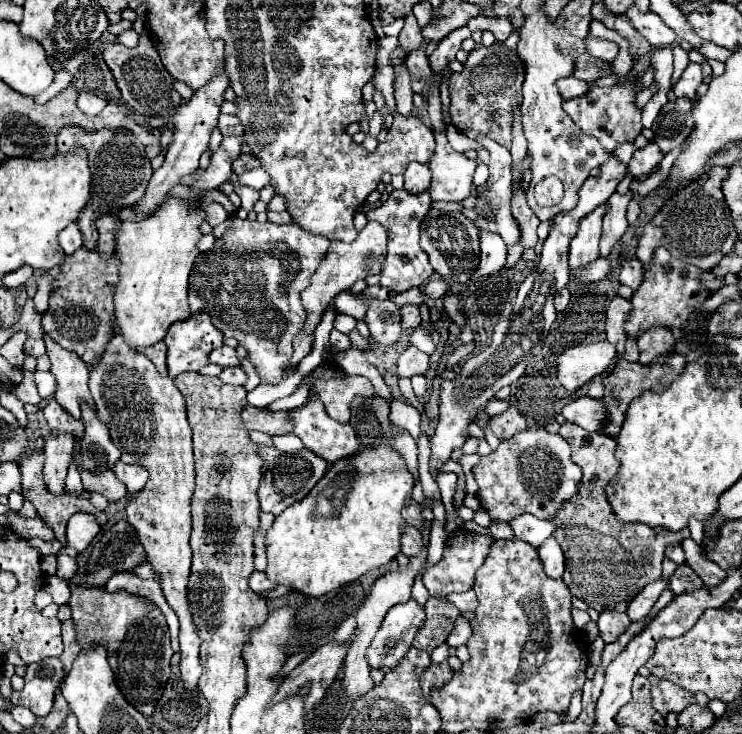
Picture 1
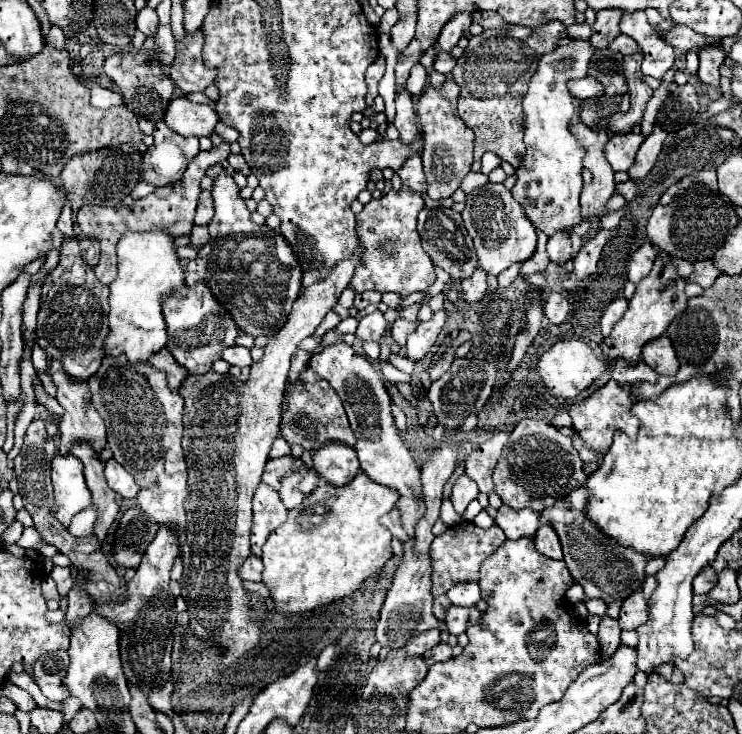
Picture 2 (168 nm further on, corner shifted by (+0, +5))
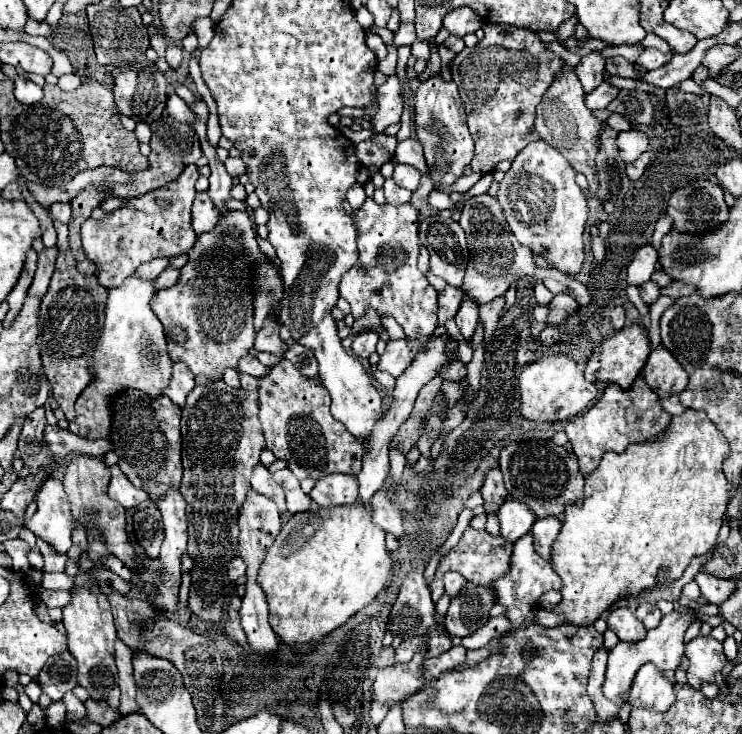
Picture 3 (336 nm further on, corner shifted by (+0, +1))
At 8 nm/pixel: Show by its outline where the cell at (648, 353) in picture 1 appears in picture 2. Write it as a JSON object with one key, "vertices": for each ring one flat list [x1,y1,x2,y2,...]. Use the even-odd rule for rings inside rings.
{"vertices":[[667,336,655,338,655,342,649,342,649,346,645,346,641,356,643,356,641,360,661,376,675,376,679,370,679,360]]}

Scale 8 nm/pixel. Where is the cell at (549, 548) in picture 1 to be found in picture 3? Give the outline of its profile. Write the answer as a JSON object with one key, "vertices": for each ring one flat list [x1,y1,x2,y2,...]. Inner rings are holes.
{"vertices":[[543,518,535,520,533,524,533,538,535,538,535,550,543,560,551,560,553,552,553,542,561,530,561,520,559,518]]}

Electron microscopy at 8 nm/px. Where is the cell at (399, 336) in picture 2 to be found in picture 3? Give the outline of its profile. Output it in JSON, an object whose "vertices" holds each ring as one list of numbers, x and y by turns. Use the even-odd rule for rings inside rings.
{"vertices":[[405,338,403,340,389,340,387,350,385,350,385,354,381,354,377,368,385,370,397,378,405,372,405,368,411,364,411,360,413,360,411,348,409,348]]}

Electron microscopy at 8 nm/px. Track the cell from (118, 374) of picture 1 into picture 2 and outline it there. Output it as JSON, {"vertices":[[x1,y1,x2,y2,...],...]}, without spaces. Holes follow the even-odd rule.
{"vertices":[[103,358,99,372,89,380,89,390,95,410,105,420,107,446,113,458,121,462,125,470,135,478,141,492,137,494,137,506,149,514,159,524,175,526,179,524,179,540,185,542,185,498,187,498,187,464,181,450,183,434,183,398,179,392,171,392,163,372,155,370,151,364,131,364,127,358]]}

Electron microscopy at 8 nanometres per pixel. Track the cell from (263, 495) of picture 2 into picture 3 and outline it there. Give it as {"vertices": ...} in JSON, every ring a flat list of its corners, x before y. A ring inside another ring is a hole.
{"vertices":[[259,464,255,468,255,472,251,476,251,488,257,490,259,494,265,494,267,498,273,498,273,502,277,502,277,508,281,510,281,518,285,518,285,512,287,512,287,508,285,508,285,494,281,490,281,486,271,478,269,470,263,464]]}

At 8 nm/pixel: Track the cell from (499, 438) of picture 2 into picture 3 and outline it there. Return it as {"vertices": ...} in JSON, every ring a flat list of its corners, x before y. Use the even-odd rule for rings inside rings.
{"vertices":[[495,466,491,468,487,474,485,474,485,480,483,480,483,486,479,490,483,494,483,500,485,500,485,512,495,512,499,510,499,506,507,500,507,490,503,486,503,478,501,478,501,470]]}

